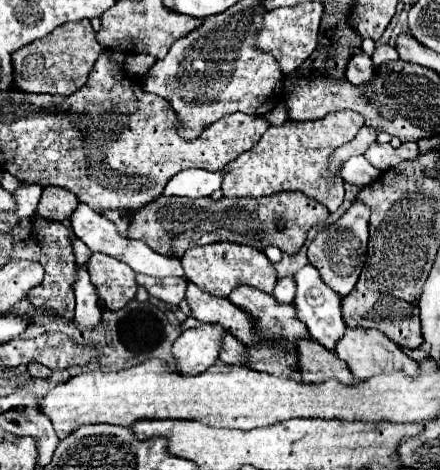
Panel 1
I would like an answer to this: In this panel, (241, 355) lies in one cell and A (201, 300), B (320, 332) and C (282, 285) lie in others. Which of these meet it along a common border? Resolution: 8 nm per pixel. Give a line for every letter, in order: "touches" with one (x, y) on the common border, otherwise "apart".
A: touches (237, 338)
B: apart
C: apart

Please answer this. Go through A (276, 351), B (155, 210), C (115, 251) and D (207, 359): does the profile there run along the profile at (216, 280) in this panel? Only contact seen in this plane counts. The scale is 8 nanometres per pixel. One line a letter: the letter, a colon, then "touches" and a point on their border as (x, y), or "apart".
A: touches (250, 286)
B: touches (223, 241)
C: touches (182, 266)
D: apart

